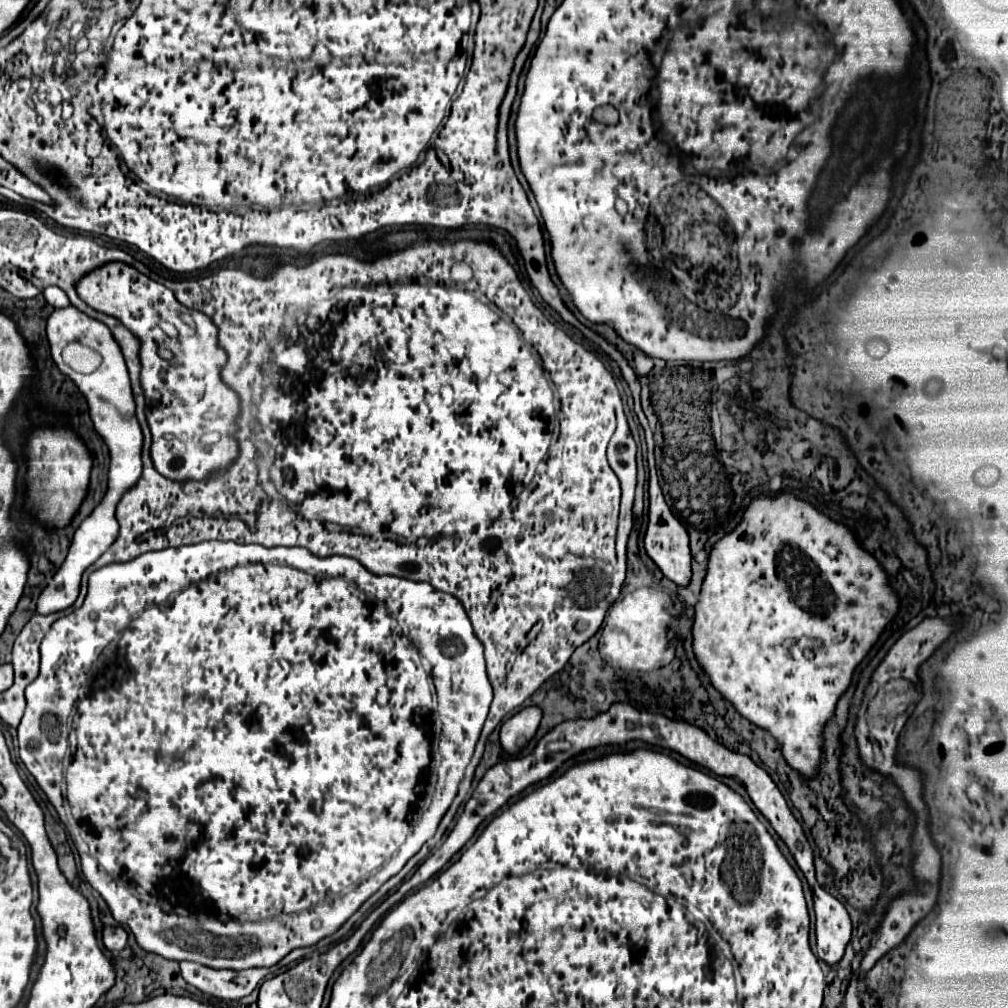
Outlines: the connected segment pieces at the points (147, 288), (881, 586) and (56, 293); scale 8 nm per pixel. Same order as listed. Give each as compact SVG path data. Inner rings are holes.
M121 262L101 266L87 274L87 278L81 278L77 294L91 308L121 320L143 342L141 384L147 398L155 468L171 480L203 480L209 472L227 468L239 452L237 440L233 438L239 398L219 378L227 356L219 350L213 322L205 314L179 304L169 288ZM161 322L177 330L177 340L161 328Z
M779 494L777 498L761 496L761 498L751 502L751 506L747 508L747 514L743 514L743 522L733 532L729 532L725 538L721 538L711 550L707 576L703 580L701 596L699 596L699 602L695 606L693 650L695 650L695 656L697 656L699 664L709 674L713 686L737 708L737 712L743 718L747 718L749 722L753 722L759 728L769 730L773 734L773 738L781 744L783 756L789 762L789 766L793 766L803 778L809 778L817 772L817 764L819 764L819 758L821 758L823 724L827 722L827 718L835 710L835 704L837 704L839 696L851 684L851 674L853 674L855 666L867 656L867 652L871 650L871 646L875 644L879 634L883 632L885 624L897 614L897 608L899 608L899 602L897 602L895 594L891 594L891 586L887 586L887 576L883 574L883 568L879 566L879 562L869 552L865 552L857 544L855 536L843 524L833 522L825 514L817 512L809 502L797 500L791 494ZM815 640L819 640L821 646L817 648L815 658L807 660L803 656L803 646L813 646Z
M49 286L49 288L45 288L45 300L53 306L53 308L67 308L71 302L69 302L69 298L67 298L67 294L61 290L61 288L57 288L57 286Z

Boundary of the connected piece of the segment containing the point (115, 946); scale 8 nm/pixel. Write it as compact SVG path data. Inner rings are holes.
M120 925L104 926L102 929L102 943L113 954L119 954L127 946L127 932Z

